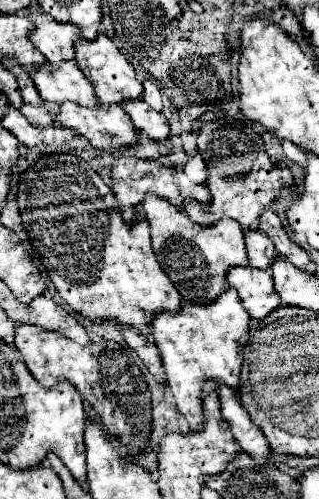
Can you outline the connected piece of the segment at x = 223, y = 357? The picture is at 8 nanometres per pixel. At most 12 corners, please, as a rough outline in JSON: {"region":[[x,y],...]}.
{"region":[[210,305],[160,313],[152,337],[190,431],[202,383],[240,387],[246,309]]}

